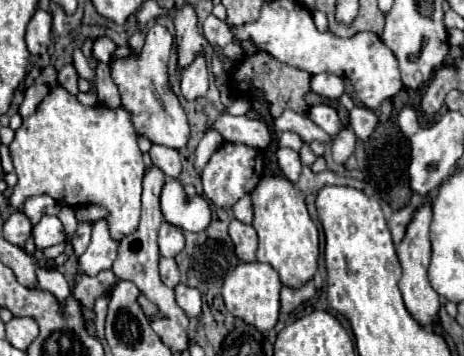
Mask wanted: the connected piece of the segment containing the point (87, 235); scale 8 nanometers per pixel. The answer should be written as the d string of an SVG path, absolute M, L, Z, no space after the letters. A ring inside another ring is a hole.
M79 221L77 231L75 231L75 237L73 237L73 241L71 241L77 257L81 257L81 255L85 253L85 249L89 247L89 241L91 241L91 223Z

